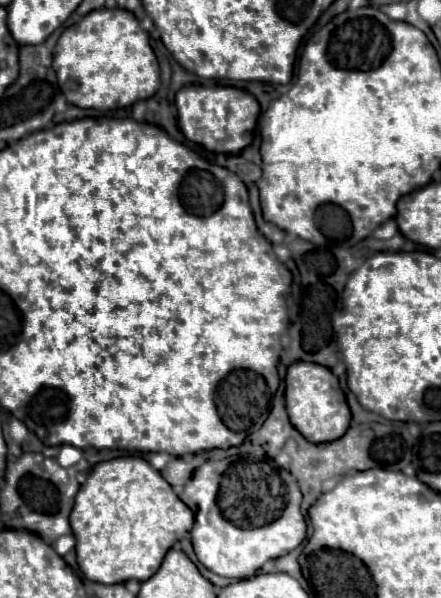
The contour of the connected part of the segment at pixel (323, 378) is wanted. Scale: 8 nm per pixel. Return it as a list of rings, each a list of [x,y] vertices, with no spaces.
[[[294,362],[286,372],[286,410],[292,426],[310,442],[332,442],[340,438],[350,424],[350,408],[338,378],[316,362]]]

